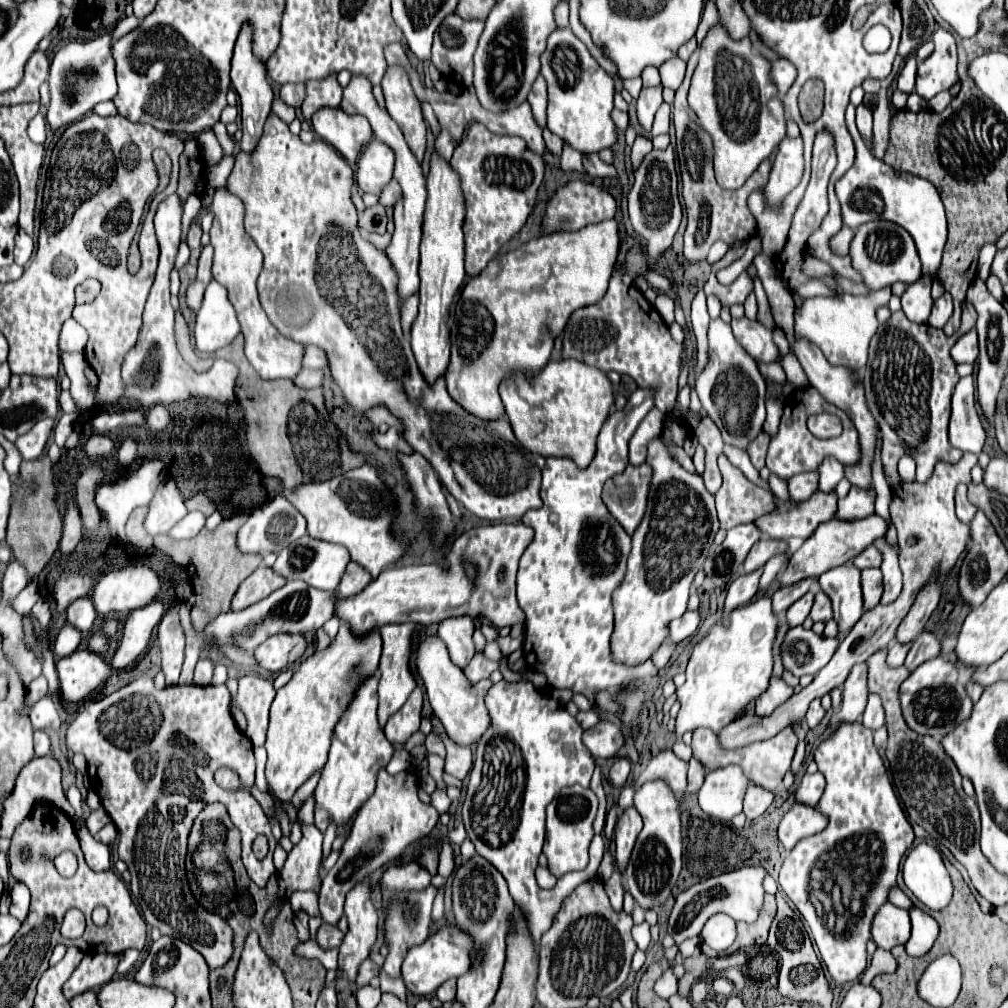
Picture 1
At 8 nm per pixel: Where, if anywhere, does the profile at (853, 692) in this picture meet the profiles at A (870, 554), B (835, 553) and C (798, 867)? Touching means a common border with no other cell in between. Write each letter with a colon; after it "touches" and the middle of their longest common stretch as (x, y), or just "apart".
A: apart
B: apart
C: touches (848, 722)

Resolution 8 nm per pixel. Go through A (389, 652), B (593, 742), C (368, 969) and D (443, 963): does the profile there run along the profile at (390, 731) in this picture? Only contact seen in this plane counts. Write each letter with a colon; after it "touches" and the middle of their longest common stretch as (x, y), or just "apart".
A: touches (401, 706)
B: apart
C: apart
D: apart

